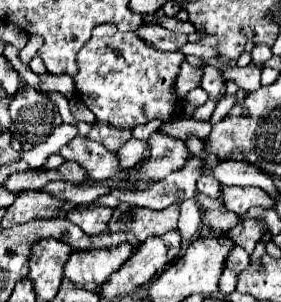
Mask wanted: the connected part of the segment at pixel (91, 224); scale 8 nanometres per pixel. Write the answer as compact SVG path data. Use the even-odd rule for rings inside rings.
M89 205L81 209L71 209L67 212L66 218L91 236L103 233L107 228L107 221L111 219L113 209L109 207L99 207L99 205Z

